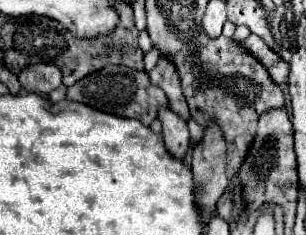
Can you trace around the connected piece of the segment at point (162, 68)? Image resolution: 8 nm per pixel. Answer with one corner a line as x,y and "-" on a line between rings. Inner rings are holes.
165,57
159,59
159,63
155,65
155,69
149,73
149,79
153,85
161,87
169,99
169,105
171,109
183,117
185,121
191,119
189,115
189,107
187,107
187,101
181,93
181,83
179,83
179,75
175,71
175,67
171,67
171,61
167,61

